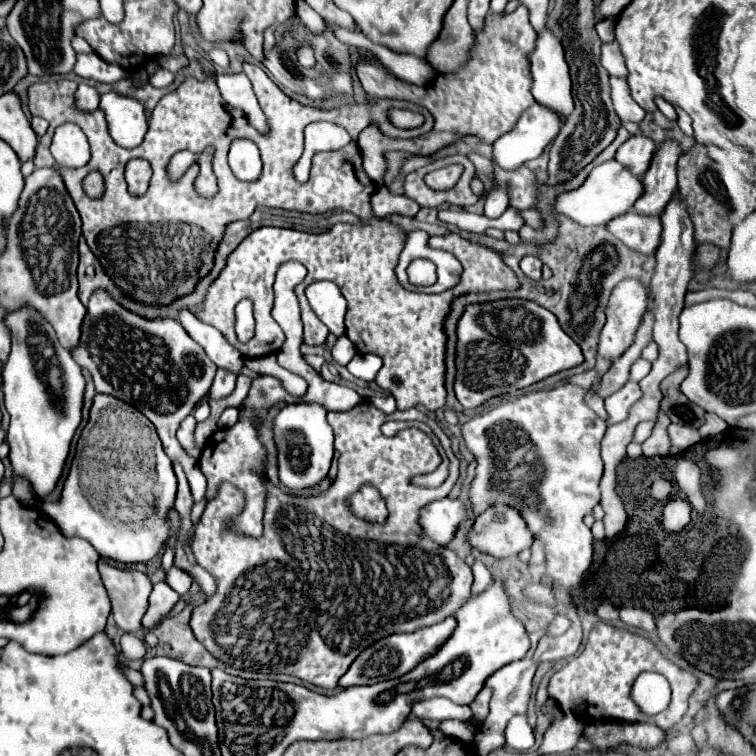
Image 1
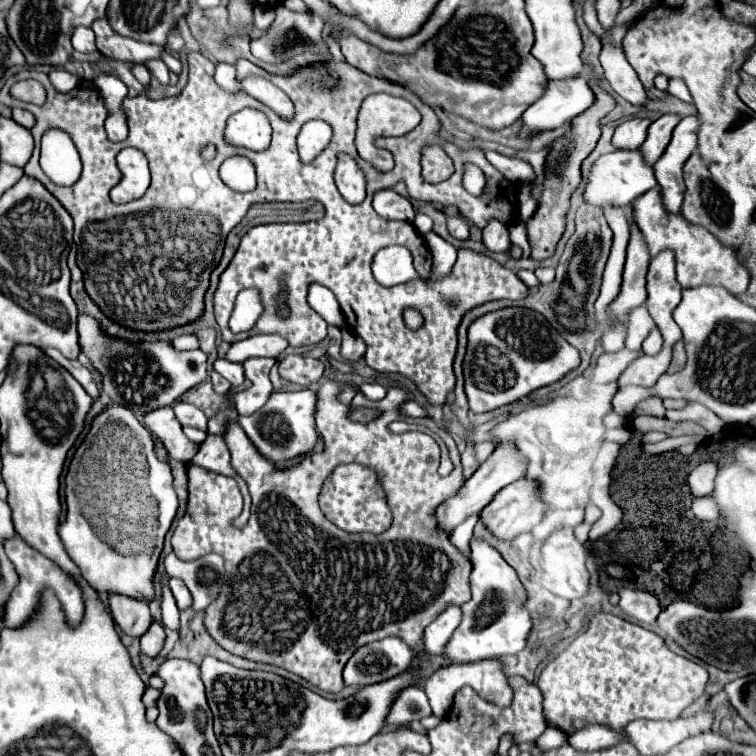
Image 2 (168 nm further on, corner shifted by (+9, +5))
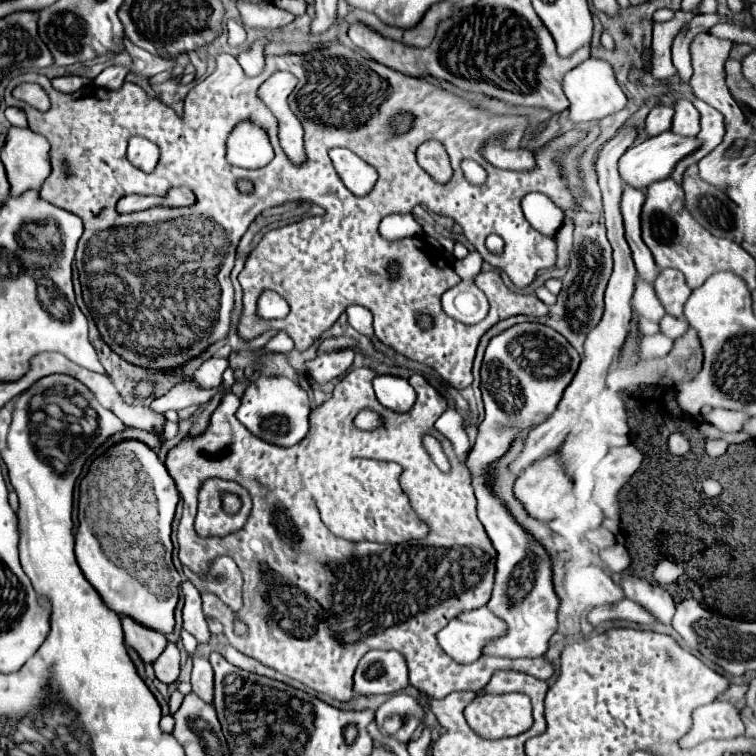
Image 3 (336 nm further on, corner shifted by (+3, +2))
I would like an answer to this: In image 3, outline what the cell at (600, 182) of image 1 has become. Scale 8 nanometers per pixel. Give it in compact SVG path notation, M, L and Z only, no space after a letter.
M663 132L655 138L649 138L645 140L643 144L635 144L633 148L629 148L623 156L621 156L621 162L619 162L619 172L621 172L621 178L625 184L629 186L637 186L641 190L645 190L645 186L649 186L649 182L657 182L661 178L669 178L671 172L675 170L675 166L691 156L695 150L701 148L701 140L699 138L687 138L687 136L679 136L679 134L671 134L669 132Z

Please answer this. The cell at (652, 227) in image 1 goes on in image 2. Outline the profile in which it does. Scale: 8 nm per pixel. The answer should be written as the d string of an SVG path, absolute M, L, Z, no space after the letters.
M659 187L643 193L639 199L631 203L633 213L631 221L639 227L639 231L645 237L649 255L657 255L663 249L673 249L675 259L677 259L677 281L689 289L689 287L699 287L699 285L721 285L727 291L741 295L745 293L745 287L749 279L745 279L745 265L741 265L735 257L735 251L731 247L723 247L705 227L687 223L683 215L671 215L663 209L661 205L661 195Z

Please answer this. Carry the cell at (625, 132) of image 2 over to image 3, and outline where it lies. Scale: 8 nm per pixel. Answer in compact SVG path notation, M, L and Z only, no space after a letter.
M663 104L655 106L645 120L645 132L649 136L657 136L661 132L667 132L671 128L671 118L673 118L671 106L663 106Z

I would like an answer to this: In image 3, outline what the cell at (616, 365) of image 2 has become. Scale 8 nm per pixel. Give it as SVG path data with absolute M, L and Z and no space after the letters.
M655 334L655 336L645 336L641 340L639 354L641 358L659 358L665 356L673 348L673 338L667 338L665 334Z

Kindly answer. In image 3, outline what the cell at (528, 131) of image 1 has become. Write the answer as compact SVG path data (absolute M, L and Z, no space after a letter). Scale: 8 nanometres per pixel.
M587 58L577 68L567 72L565 78L563 78L563 90L565 90L565 94L571 102L571 108L569 108L571 114L569 116L571 116L573 122L601 120L609 114L619 112L627 104L627 98L625 98L619 82L617 82L613 66L605 60L599 60L599 58Z

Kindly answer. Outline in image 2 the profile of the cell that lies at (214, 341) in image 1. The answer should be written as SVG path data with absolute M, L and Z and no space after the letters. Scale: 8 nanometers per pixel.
M187 333L183 335L181 341L173 341L173 345L177 347L177 350L199 349L199 337L195 333Z

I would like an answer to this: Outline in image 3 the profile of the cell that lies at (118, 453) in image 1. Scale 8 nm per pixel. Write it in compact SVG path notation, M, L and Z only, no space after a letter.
M125 440L93 460L79 490L75 554L85 578L115 614L171 634L181 584L181 574L171 560L171 522L179 492L163 462L143 442Z

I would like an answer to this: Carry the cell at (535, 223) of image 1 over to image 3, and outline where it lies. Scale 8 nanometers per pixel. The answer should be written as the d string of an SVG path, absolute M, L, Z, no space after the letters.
M565 220L563 228L555 236L555 242L557 242L557 254L559 254L557 268L567 268L569 266L569 254L573 248L573 222L571 220Z

